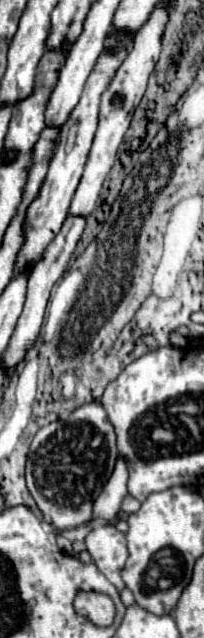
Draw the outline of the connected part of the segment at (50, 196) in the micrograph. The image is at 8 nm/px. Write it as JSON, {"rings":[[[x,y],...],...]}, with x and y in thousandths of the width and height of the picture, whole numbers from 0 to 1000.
{"rings":[[[534,45],[525,61],[515,61],[515,77],[485,86],[485,92],[466,96],[466,105],[446,111],[446,118],[426,121],[426,130],[407,136],[397,155],[368,165],[368,171],[348,174],[328,193],[299,199],[299,215],[289,215],[289,227],[270,234],[270,243],[250,249],[240,259],[240,271],[221,277],[221,287],[201,293],[191,309],[142,321],[132,328],[132,353],[123,353],[123,368],[132,378],[83,403],[83,418],[123,418],[132,412],[181,412],[201,406],[201,397],[221,393],[221,387],[250,381],[250,375],[279,368],[279,362],[299,359],[328,334],[338,334],[338,321],[358,312],[358,303],[397,284],[407,274],[407,262],[426,255],[436,246],[436,234],[466,215],[466,202],[475,202],[475,180],[485,180],[485,161],[495,161],[495,149],[505,143],[534,136],[544,124],[564,121],[564,111],[583,108],[583,102],[603,99],[603,92],[632,83],[632,74],[652,71],[652,58],[623,49],[623,55],[583,55],[583,49]]]}

